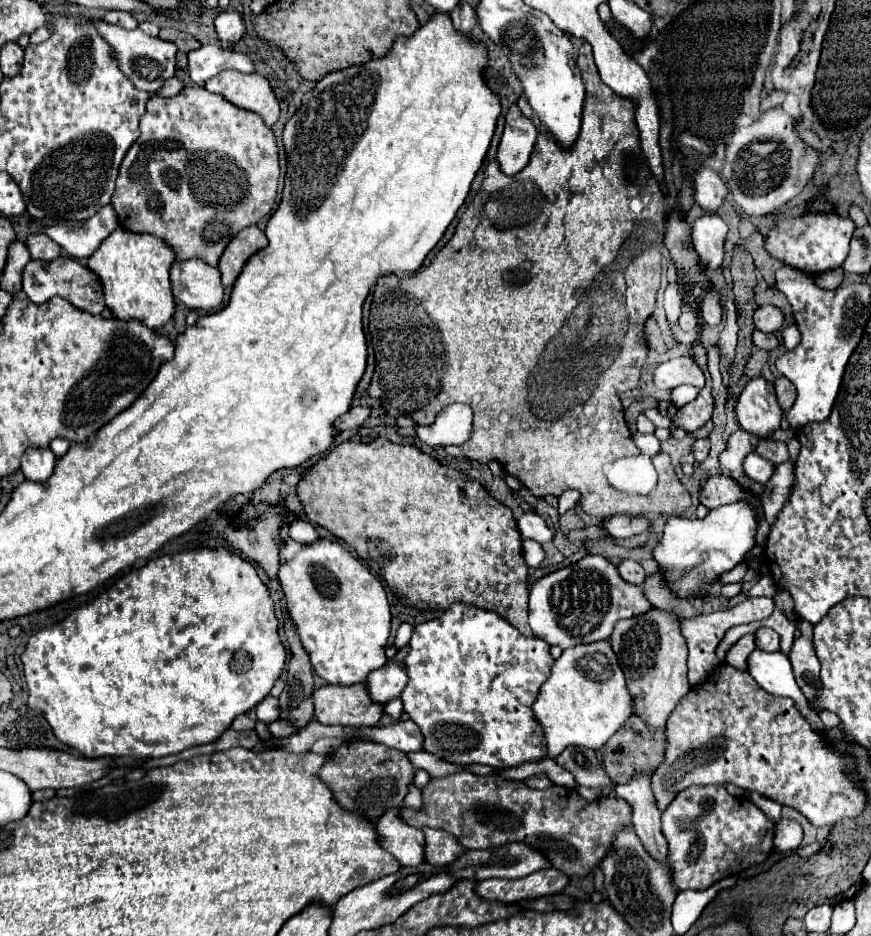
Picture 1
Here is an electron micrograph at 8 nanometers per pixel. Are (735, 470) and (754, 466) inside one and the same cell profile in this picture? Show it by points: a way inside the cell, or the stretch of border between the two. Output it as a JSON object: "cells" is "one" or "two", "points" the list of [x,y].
{"cells":"two","points":[[755,451],[752,454],[749,454],[747,458],[745,458],[742,469],[744,469],[746,477],[749,477],[756,483],[766,485]]}

